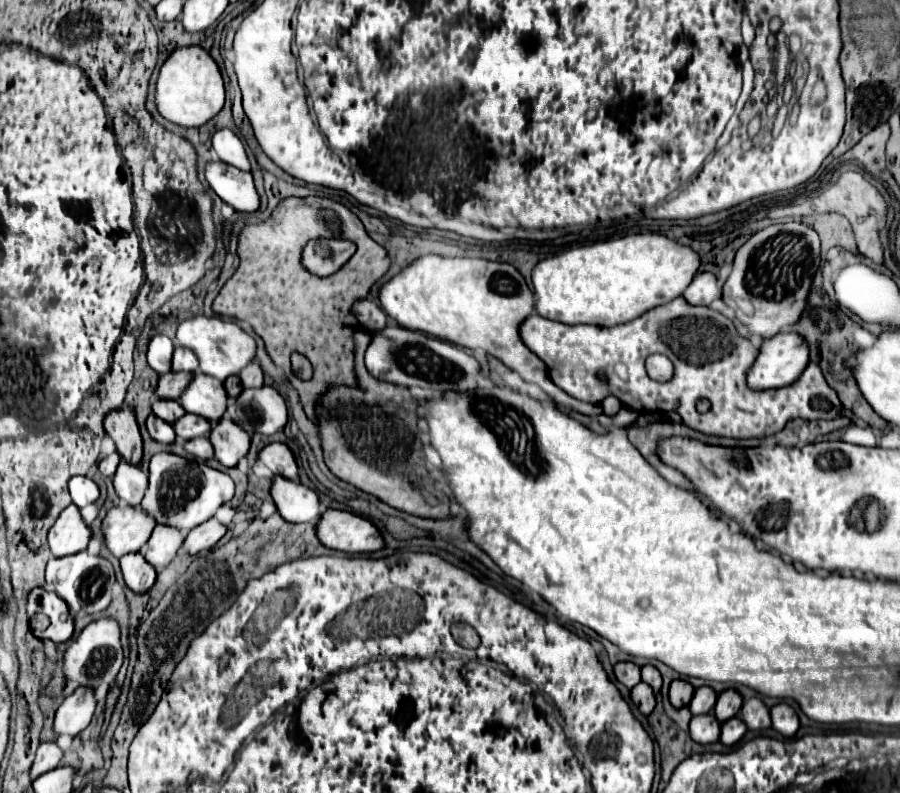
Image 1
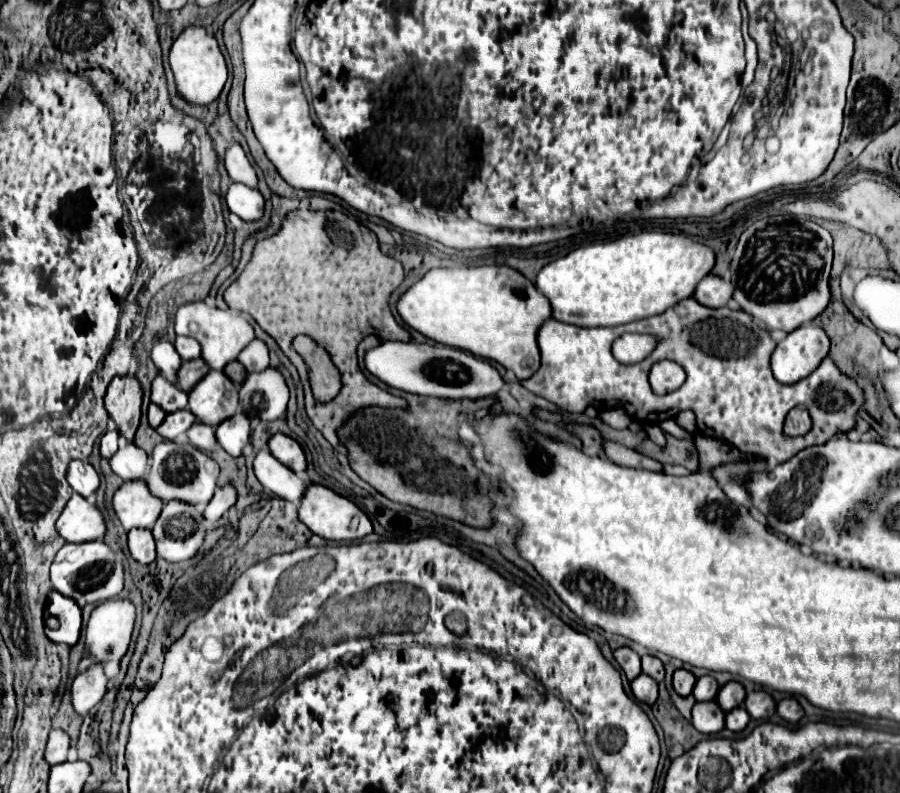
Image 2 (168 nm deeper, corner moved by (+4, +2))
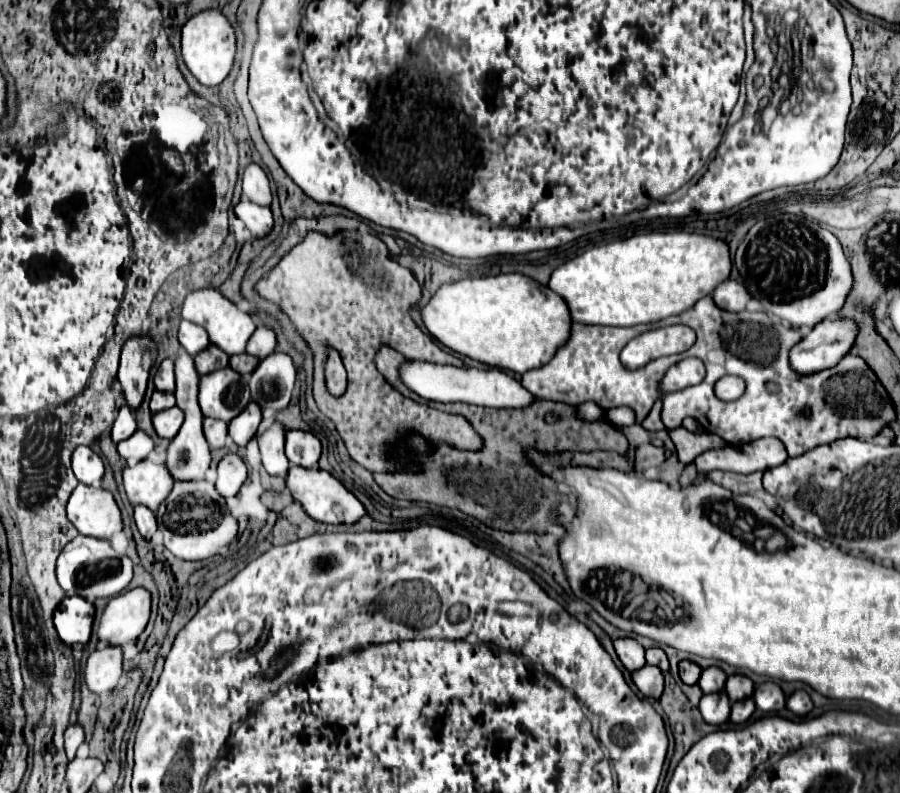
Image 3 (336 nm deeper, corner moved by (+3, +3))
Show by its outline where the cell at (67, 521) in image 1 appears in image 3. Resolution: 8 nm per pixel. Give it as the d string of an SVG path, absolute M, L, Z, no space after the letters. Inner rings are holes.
M77 486L69 498L69 504L67 504L67 518L79 530L79 534L93 536L93 538L105 538L107 540L113 532L119 532L123 528L121 512L119 512L111 492L107 492L103 488L93 490L91 486Z

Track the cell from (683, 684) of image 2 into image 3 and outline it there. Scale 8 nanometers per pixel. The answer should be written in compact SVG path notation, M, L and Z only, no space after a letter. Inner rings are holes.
M683 660L679 664L679 676L681 676L681 680L685 684L695 684L699 680L699 676L701 676L701 668L697 664L689 662L689 660Z

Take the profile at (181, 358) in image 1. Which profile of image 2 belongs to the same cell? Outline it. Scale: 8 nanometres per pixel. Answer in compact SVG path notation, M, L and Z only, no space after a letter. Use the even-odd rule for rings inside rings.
M176 337L176 343L174 343L178 355L184 359L184 361L190 361L190 359L198 359L200 357L200 343L196 343L196 339L192 337Z

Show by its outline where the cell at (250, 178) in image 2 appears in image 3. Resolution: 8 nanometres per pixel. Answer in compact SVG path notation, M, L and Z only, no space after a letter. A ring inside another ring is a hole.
M247 164L243 172L243 196L249 198L251 202L257 202L261 206L271 204L271 188L269 188L269 178L257 164Z

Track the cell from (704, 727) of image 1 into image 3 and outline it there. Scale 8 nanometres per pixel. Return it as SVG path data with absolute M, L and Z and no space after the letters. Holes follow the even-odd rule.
M717 692L717 694L705 694L699 702L699 712L703 716L703 720L707 724L723 724L729 718L729 710L731 710L731 702L727 698L725 692Z

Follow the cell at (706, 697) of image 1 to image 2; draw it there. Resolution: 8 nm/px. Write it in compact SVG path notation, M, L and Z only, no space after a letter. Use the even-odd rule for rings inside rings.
M706 675L696 681L692 695L696 697L696 701L706 701L706 699L714 699L718 695L718 691L720 691L720 685L716 683L716 679Z

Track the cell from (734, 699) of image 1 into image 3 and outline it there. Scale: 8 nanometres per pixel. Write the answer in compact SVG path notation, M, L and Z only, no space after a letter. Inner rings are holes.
M739 674L729 676L727 682L725 682L725 692L727 692L731 702L739 702L739 700L751 698L753 682L747 676L739 676Z

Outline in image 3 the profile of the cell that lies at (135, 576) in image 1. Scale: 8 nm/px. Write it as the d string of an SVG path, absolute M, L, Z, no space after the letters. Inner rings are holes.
M135 506L135 524L145 540L151 540L151 536L157 532L155 514L149 512L145 506Z

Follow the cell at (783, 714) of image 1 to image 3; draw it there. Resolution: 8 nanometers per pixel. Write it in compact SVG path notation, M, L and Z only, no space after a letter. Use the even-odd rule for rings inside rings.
M799 690L799 692L795 692L795 694L791 694L791 696L787 698L787 708L789 708L793 714L805 716L805 714L813 708L813 702L811 702L811 698L807 696L807 692Z

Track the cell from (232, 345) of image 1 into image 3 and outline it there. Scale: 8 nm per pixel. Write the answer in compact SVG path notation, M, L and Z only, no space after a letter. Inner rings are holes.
M203 288L203 290L191 292L183 302L181 318L205 328L207 334L209 334L209 342L215 344L217 348L221 348L229 356L245 352L245 344L257 328L249 314L241 312L235 304L231 304L225 296L221 296L219 290L213 290L213 288Z

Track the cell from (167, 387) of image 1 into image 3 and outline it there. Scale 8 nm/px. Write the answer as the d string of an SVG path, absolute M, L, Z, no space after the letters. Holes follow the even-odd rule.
M213 344L195 356L195 368L197 368L199 376L221 370L225 366L229 366L229 356L223 350L217 350L217 346L213 346Z

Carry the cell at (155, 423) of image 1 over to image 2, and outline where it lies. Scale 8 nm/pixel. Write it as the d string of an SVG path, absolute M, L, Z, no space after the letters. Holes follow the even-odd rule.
M150 403L150 407L148 407L148 421L150 421L150 425L158 427L164 421L164 417L166 417L166 411L162 407L156 407L154 403Z

